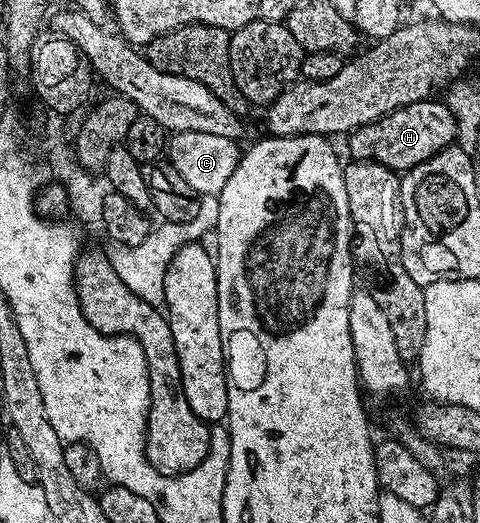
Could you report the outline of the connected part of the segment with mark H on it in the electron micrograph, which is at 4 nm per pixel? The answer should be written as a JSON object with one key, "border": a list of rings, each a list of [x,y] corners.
{"border":[[[429,99],[410,103],[401,109],[372,121],[361,129],[353,129],[347,138],[351,156],[357,161],[377,161],[387,169],[407,171],[428,161],[435,153],[449,148],[457,140],[456,116],[450,112],[443,100]]]}

